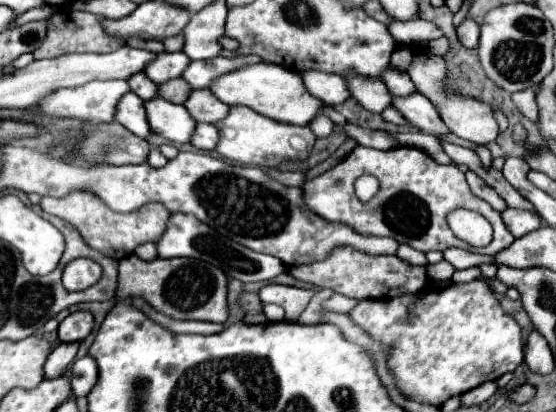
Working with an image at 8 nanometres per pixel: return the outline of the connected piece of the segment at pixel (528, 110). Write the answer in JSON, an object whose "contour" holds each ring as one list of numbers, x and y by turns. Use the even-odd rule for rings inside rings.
{"contour":[[525,89,511,95,521,113,535,123,538,120,538,106,535,100,535,92,532,89]]}

